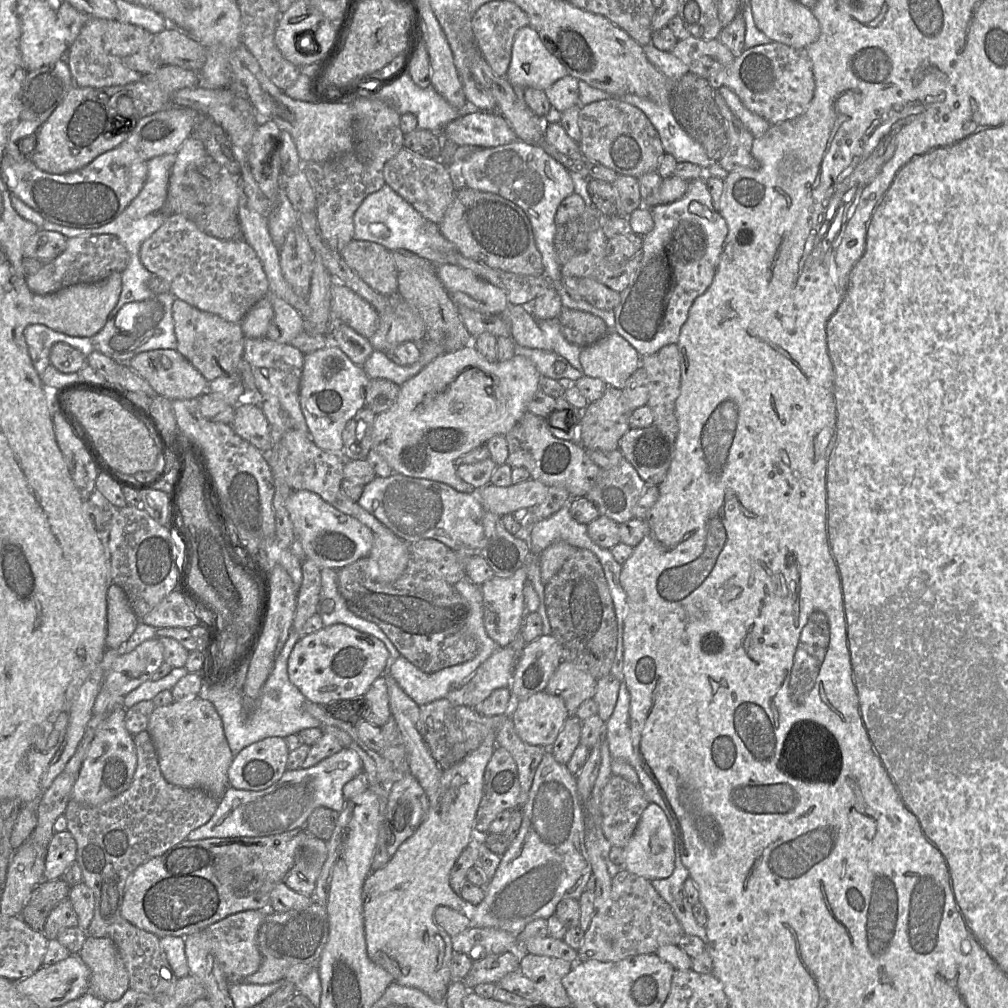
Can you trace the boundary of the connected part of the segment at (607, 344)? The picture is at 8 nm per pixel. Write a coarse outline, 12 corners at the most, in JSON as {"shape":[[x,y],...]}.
{"shape":[[615,330],[582,348],[584,375],[623,389],[641,356]]}

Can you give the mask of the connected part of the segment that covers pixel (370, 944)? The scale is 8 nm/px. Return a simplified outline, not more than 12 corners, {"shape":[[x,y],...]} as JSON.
{"shape":[[489,732],[443,771],[415,832],[363,886],[368,957],[445,1001],[434,911],[472,839]]}

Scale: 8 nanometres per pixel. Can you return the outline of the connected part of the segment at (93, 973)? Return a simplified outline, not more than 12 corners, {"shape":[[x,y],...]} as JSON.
{"shape":[[87,936],[79,955],[89,992],[116,1001],[129,975],[110,938]]}

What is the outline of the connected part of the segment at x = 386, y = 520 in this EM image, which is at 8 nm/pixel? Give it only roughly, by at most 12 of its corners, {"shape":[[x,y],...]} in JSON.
{"shape":[[393,472],[358,505],[407,543],[486,545],[479,490]]}

